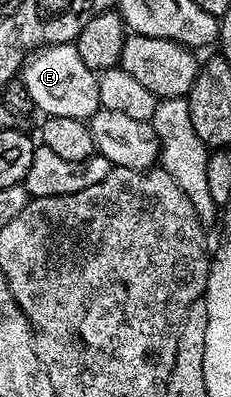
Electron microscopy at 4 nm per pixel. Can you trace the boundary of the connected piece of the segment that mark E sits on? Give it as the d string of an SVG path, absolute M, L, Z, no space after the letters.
M75 43L39 47L23 63L20 77L29 94L30 103L43 115L52 118L89 121L101 109L97 73L90 70L79 56Z

